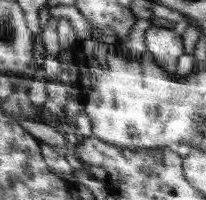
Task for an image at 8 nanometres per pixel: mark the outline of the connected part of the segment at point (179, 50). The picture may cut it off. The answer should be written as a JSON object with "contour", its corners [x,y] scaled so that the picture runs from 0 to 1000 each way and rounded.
{"contour":[[[733,135],[704,165],[718,265],[743,270],[757,320],[830,375],[850,375],[850,325],[869,275],[893,270],[893,205],[879,175],[811,140]]]}

